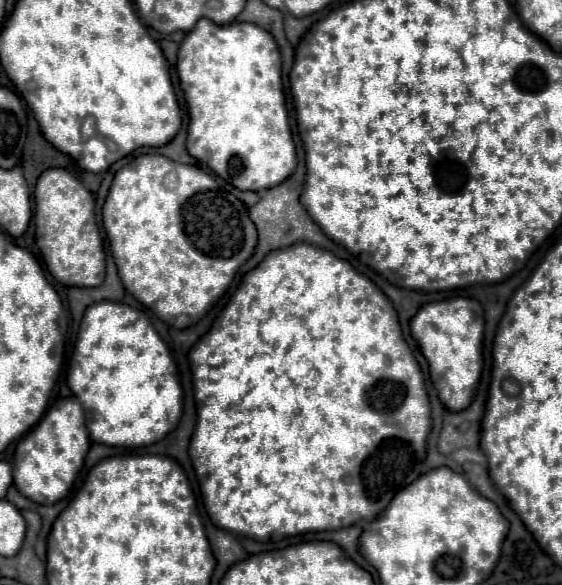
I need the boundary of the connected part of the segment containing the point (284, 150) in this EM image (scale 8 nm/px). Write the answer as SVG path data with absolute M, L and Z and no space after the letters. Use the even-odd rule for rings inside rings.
M200 19L178 49L178 77L188 103L190 123L186 149L192 157L206 163L216 175L228 179L240 191L260 191L284 183L296 169L296 149L284 109L280 85L280 51L274 37L252 23L216 25Z

